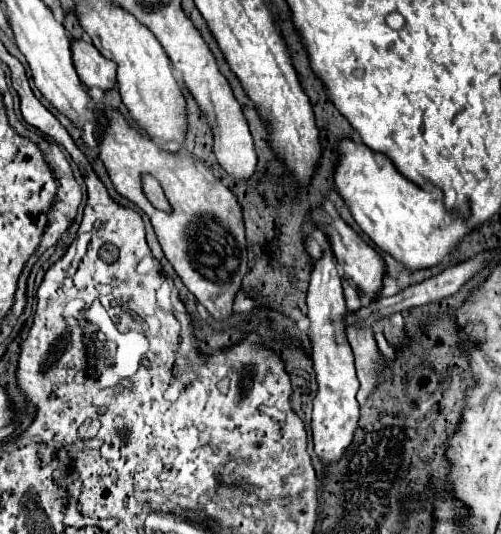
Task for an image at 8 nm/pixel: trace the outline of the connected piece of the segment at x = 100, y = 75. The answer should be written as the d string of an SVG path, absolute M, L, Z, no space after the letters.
M73 40L71 52L73 52L75 70L85 86L101 88L105 92L115 88L117 68L93 44L87 44L83 40Z

